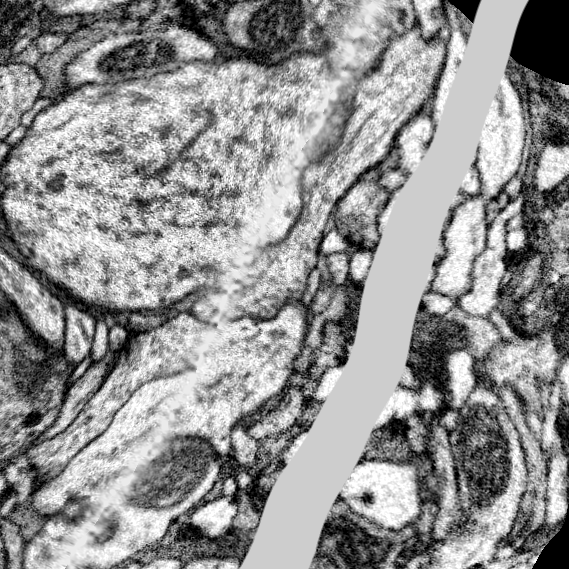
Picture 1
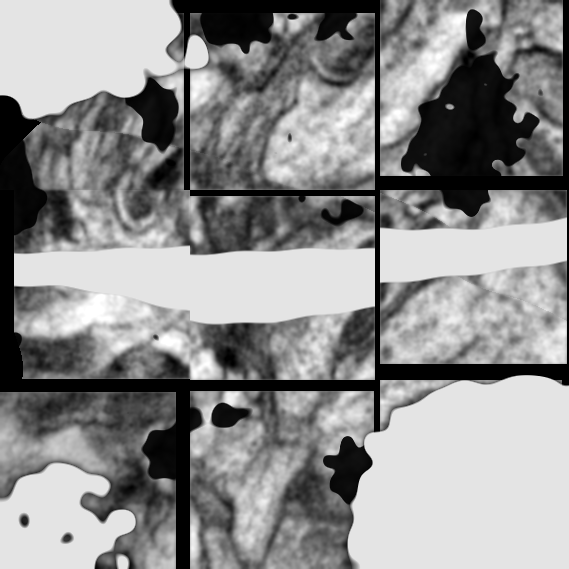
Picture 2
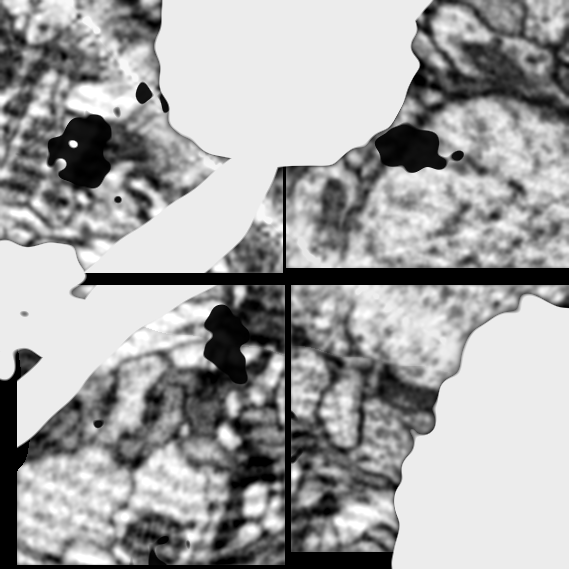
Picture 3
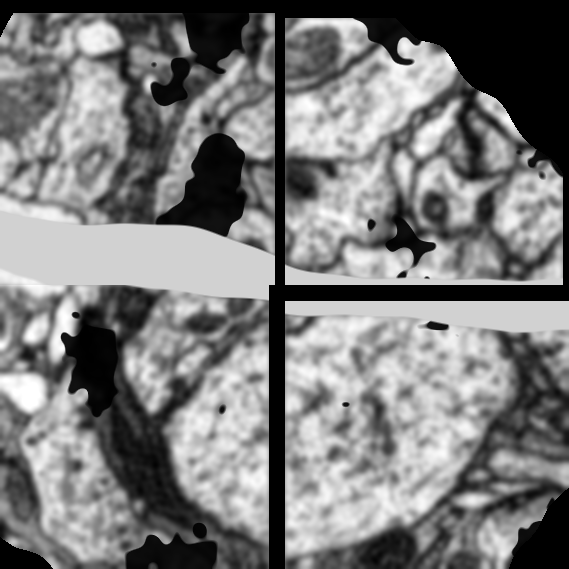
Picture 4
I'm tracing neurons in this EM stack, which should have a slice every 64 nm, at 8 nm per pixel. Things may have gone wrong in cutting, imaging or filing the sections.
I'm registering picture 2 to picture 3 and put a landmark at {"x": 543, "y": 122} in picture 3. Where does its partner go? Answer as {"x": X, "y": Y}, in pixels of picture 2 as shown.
{"x": 547, "y": 210}

